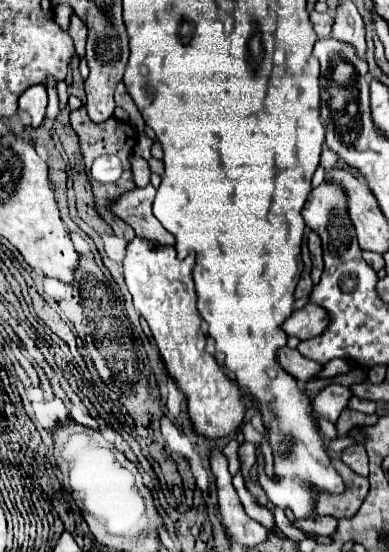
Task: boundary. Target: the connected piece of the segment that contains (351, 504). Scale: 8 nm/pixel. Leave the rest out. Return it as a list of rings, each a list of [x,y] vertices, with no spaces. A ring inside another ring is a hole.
[[[332,459],[334,467],[338,467],[338,473],[346,481],[346,491],[342,495],[320,495],[316,503],[316,513],[318,515],[332,515],[332,517],[354,517],[364,503],[368,495],[368,479],[358,477],[350,467],[346,467],[340,459]]]

